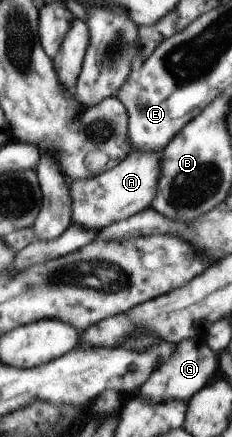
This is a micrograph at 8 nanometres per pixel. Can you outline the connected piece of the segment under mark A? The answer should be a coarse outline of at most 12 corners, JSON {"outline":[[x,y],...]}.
{"outline":[[160,152],[70,182],[71,222],[87,230],[148,209]]}

